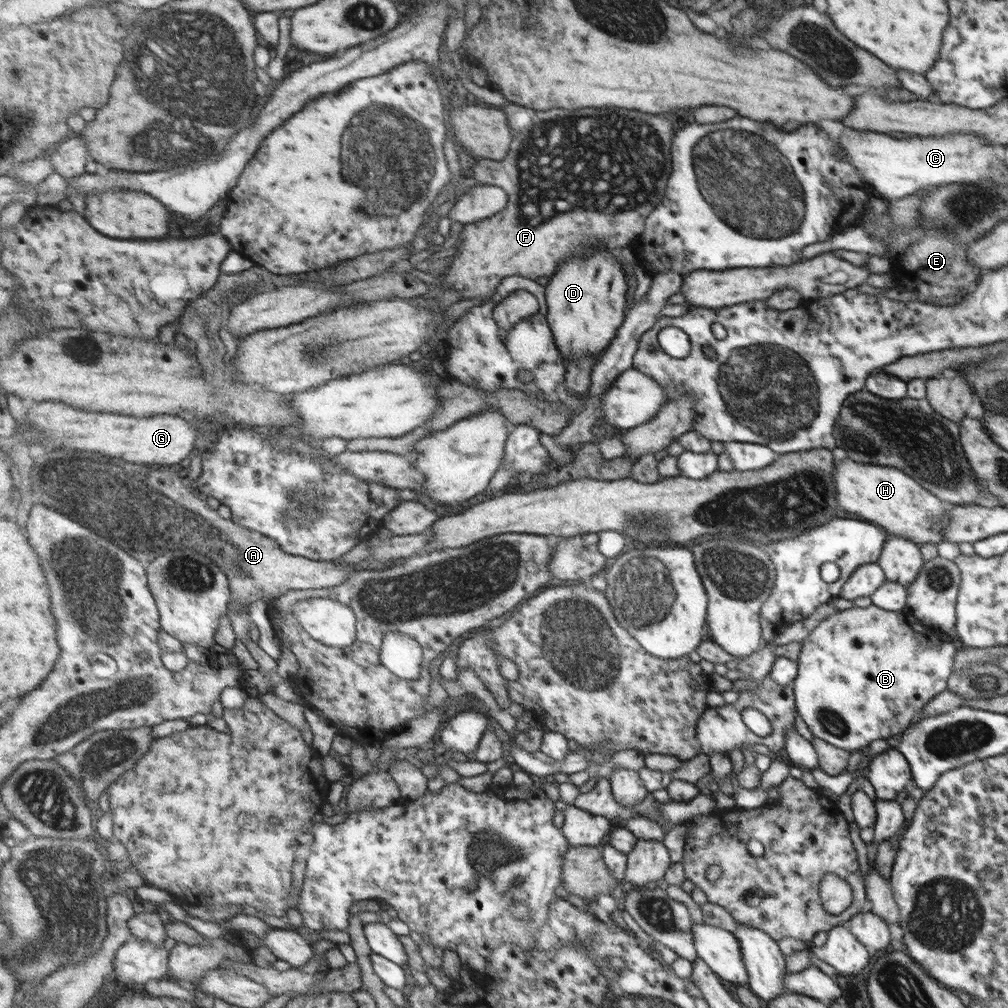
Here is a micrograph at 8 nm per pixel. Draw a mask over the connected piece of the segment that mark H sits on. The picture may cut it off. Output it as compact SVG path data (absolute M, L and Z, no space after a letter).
M845 457L835 460L835 497L843 512L851 512L881 527L888 536L902 536L915 544L937 544L945 535L945 502L923 489L898 468L863 464Z

